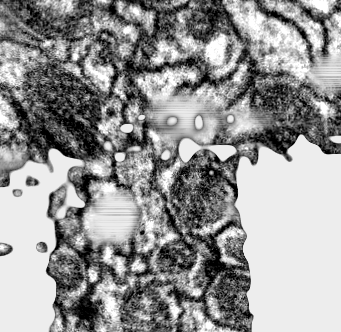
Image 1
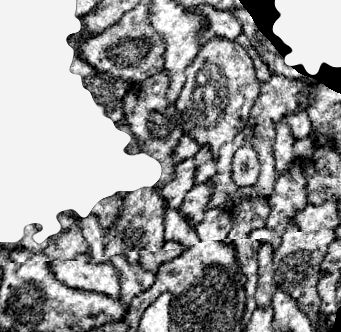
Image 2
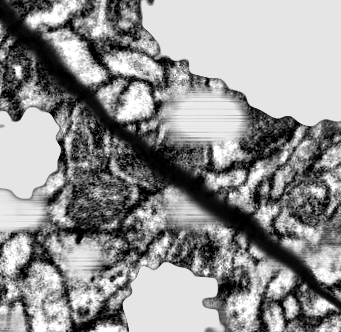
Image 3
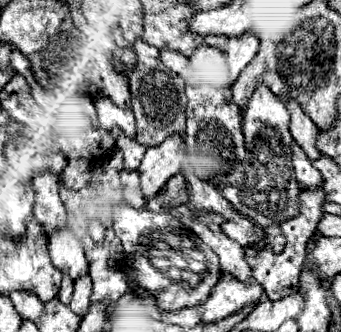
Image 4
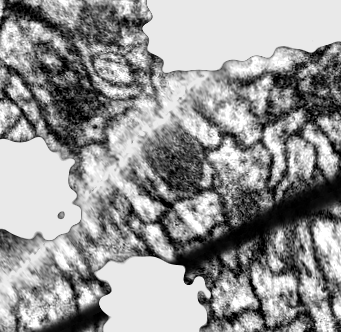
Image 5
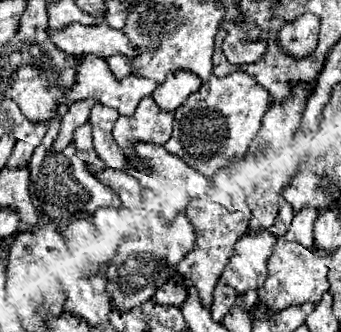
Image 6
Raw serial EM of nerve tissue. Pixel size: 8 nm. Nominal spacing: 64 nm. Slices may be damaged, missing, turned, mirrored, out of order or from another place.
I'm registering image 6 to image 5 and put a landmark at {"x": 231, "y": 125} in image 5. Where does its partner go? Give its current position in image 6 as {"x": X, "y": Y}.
{"x": 144, "y": 94}

